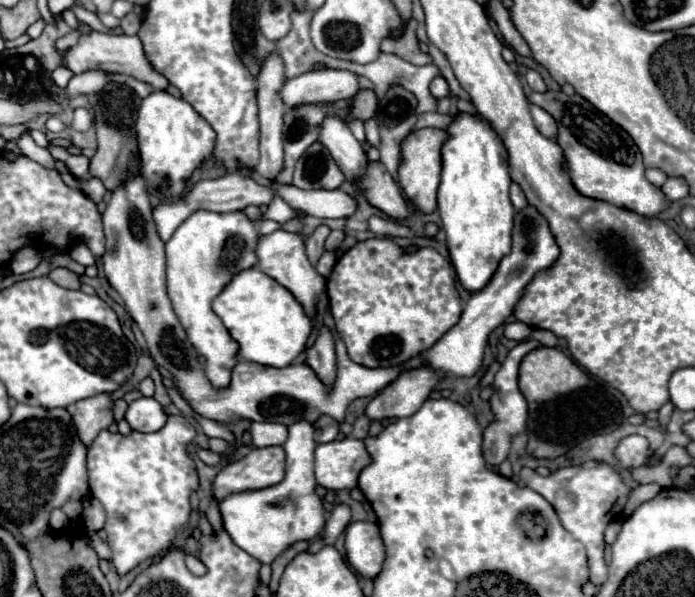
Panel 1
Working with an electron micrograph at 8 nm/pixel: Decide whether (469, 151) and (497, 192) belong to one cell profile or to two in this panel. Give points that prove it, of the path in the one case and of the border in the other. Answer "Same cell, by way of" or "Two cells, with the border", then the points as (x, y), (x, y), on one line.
Same cell, by way of (483, 185)

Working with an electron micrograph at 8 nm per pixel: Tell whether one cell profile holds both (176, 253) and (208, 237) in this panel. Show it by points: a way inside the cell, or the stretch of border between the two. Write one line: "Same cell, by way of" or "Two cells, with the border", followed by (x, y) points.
Same cell, by way of (192, 249)

